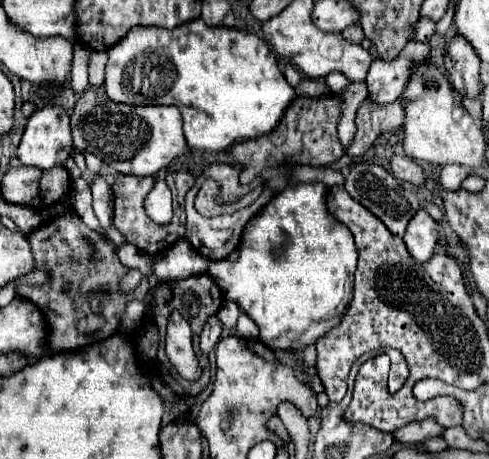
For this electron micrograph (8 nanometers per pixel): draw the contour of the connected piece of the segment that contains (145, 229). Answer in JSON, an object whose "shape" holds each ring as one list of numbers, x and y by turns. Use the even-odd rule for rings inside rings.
{"shape":[[174,172,174,174,168,174,166,176,166,182,170,186,172,192,178,192,178,200,176,200,176,208,174,208,174,218,172,222,168,224,156,224,148,218,148,214,144,212,144,196,152,190,154,186,154,178,136,178,136,176,124,176,120,180,116,180,112,184,112,190,114,190,114,226,116,230,120,230,120,234,126,236,126,240,130,244,134,244,138,250,154,256,166,248,170,248,176,240,184,238,186,236,186,216,184,216,184,194,192,188,192,182,194,182,194,176,188,174,188,172]]}

